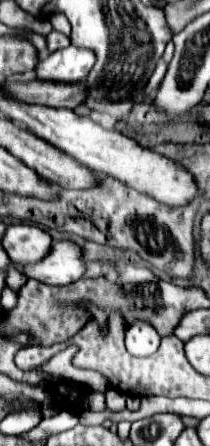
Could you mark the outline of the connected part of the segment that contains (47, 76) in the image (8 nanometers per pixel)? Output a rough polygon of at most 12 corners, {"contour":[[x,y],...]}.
{"contour":[[68,46],[36,66],[38,80],[78,84],[94,66],[90,50]]}

